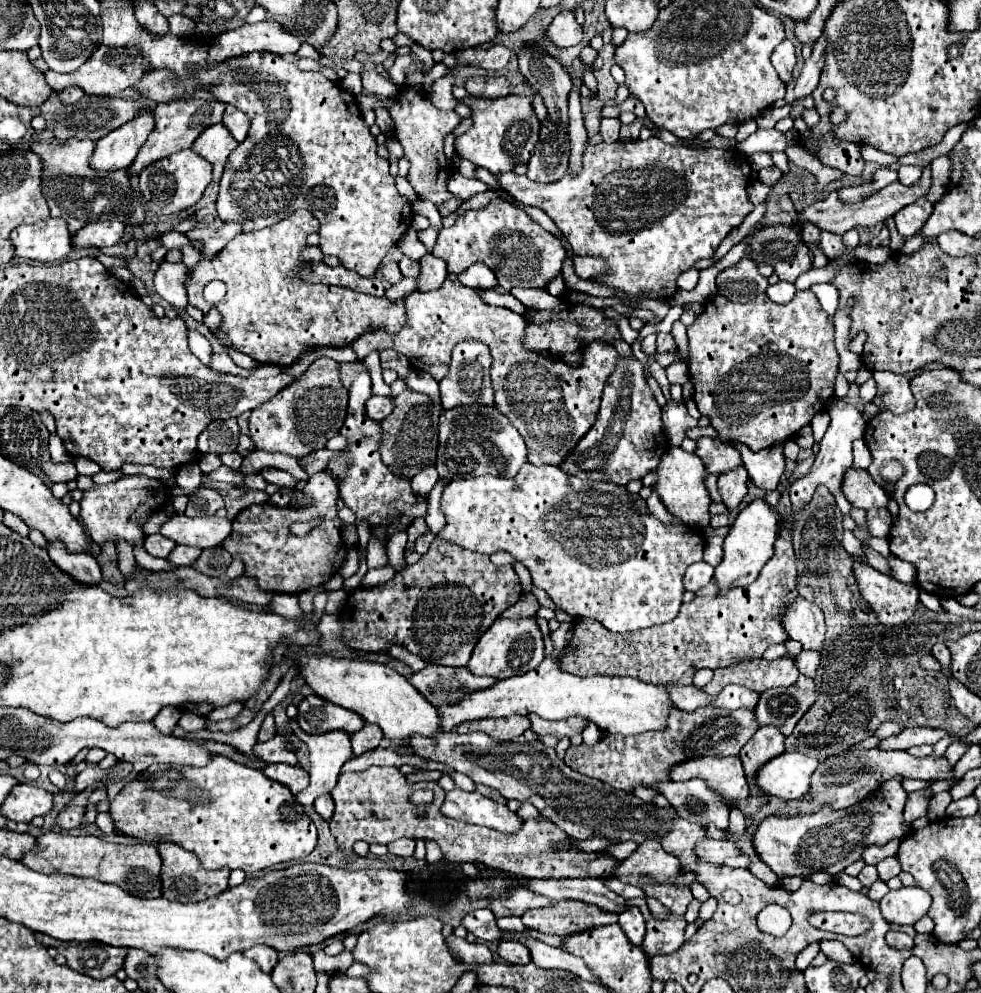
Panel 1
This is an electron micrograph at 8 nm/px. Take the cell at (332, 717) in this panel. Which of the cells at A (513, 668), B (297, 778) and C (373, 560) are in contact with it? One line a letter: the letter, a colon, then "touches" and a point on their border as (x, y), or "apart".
A: apart
B: apart
C: apart

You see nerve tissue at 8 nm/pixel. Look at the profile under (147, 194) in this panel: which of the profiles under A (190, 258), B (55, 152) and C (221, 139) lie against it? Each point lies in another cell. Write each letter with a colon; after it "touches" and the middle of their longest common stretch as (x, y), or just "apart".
A: apart
B: touches (142, 202)
C: touches (201, 157)

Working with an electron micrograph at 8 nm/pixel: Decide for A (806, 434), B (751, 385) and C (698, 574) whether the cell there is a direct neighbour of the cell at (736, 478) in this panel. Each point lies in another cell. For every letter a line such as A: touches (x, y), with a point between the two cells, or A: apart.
A: apart
B: apart
C: apart

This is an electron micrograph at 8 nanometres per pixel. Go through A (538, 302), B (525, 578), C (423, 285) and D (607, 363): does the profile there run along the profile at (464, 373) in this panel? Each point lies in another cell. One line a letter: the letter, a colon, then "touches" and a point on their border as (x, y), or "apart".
A: apart
B: apart
C: apart
D: touches (489, 367)

